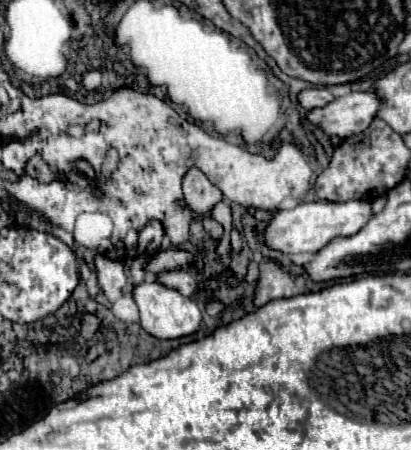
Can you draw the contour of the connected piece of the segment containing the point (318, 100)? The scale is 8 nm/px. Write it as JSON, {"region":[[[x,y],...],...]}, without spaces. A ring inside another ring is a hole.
{"region":[[[306,89],[298,95],[298,99],[304,109],[314,109],[314,107],[326,107],[336,99],[336,95],[330,89]]]}

